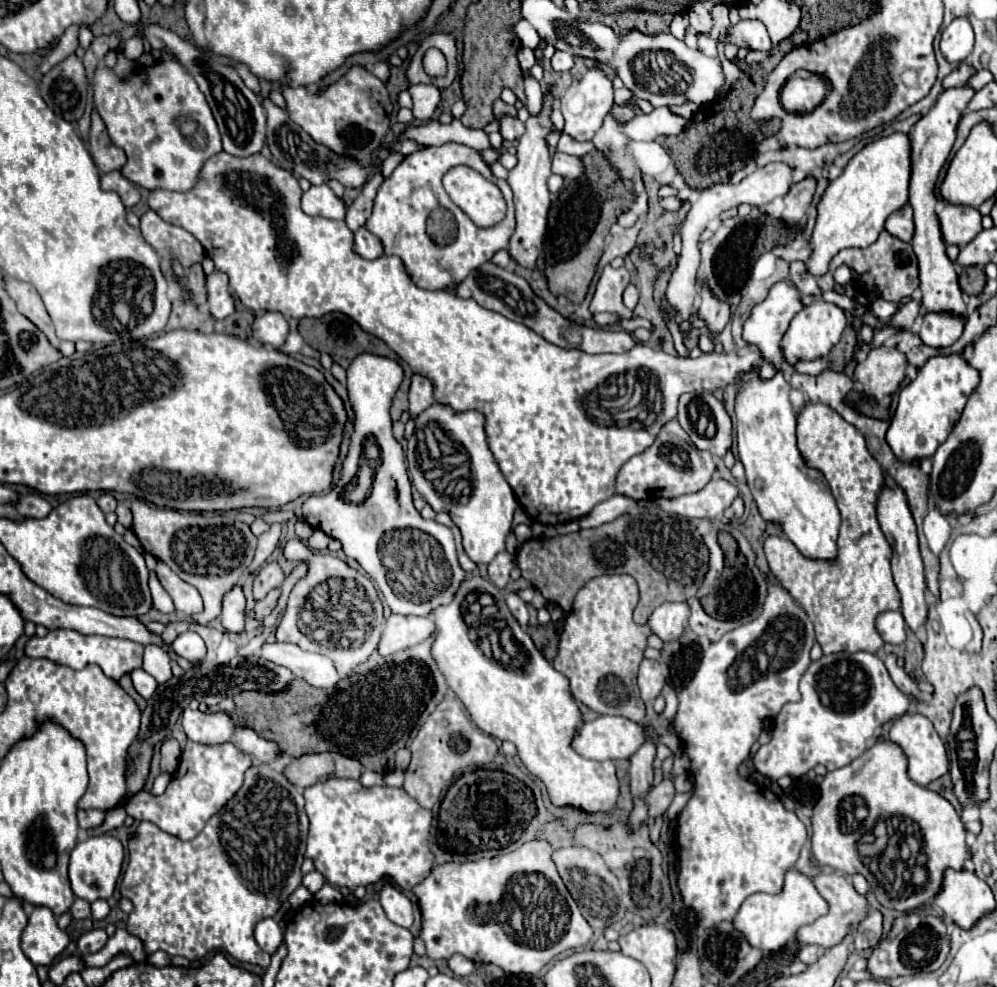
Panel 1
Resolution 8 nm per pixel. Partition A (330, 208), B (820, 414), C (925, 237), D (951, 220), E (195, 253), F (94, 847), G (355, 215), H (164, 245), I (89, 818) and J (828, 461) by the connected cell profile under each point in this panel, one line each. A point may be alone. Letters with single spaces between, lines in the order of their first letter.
A
B J
C
D
E H
F
G
I

